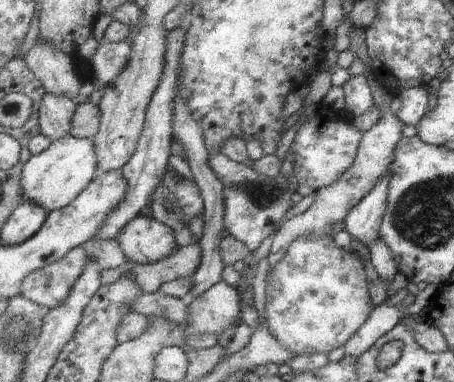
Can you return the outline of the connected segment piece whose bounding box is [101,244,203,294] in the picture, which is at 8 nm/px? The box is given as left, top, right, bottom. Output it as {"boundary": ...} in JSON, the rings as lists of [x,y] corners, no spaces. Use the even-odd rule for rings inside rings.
{"boundary":[[[192,245],[188,249],[179,246],[169,258],[155,264],[137,264],[127,260],[119,268],[104,270],[101,268],[101,286],[117,284],[121,278],[133,276],[145,294],[157,293],[163,284],[179,278],[192,278],[203,260],[201,246]]]}

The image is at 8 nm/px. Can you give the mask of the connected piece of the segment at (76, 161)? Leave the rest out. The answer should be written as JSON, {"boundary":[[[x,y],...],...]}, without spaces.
{"boundary":[[[67,136],[63,140],[52,142],[52,145],[41,154],[31,155],[23,166],[21,188],[23,201],[35,202],[54,215],[60,208],[69,206],[95,180],[97,174],[97,154],[92,139],[80,139]]]}

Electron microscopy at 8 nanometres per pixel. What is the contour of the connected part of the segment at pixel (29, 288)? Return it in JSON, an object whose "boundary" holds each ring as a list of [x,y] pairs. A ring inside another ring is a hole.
{"boundary":[[[69,254],[63,260],[27,276],[21,288],[21,295],[49,309],[59,308],[71,296],[75,282],[83,276],[87,268],[87,262],[87,254]]]}

